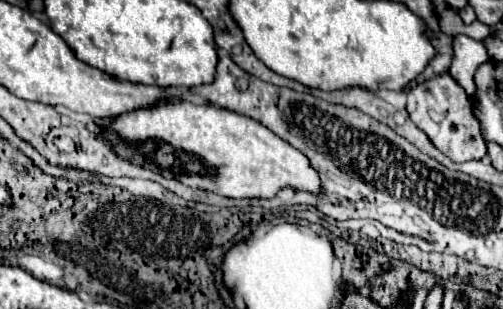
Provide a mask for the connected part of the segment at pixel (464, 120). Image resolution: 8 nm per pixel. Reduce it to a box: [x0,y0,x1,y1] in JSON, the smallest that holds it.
[407,73,487,163]

